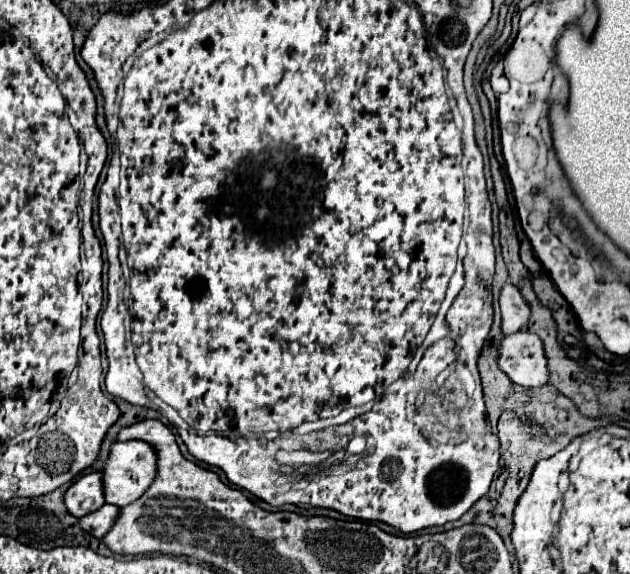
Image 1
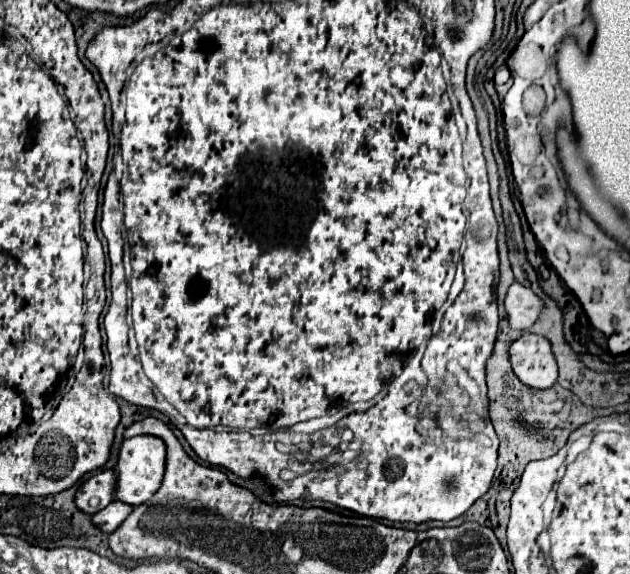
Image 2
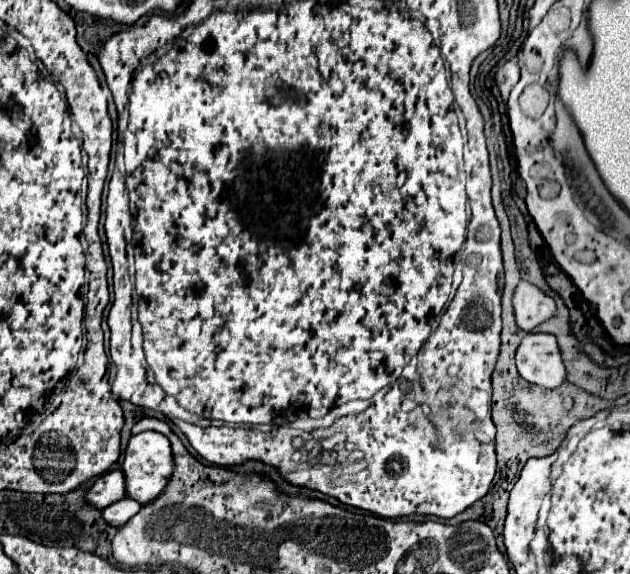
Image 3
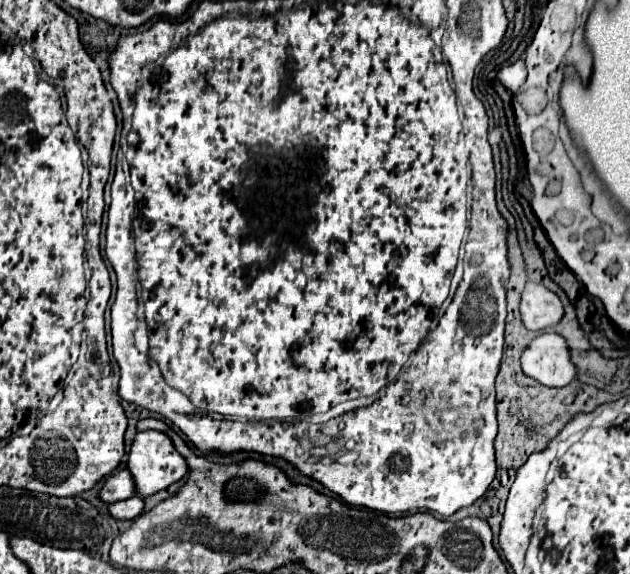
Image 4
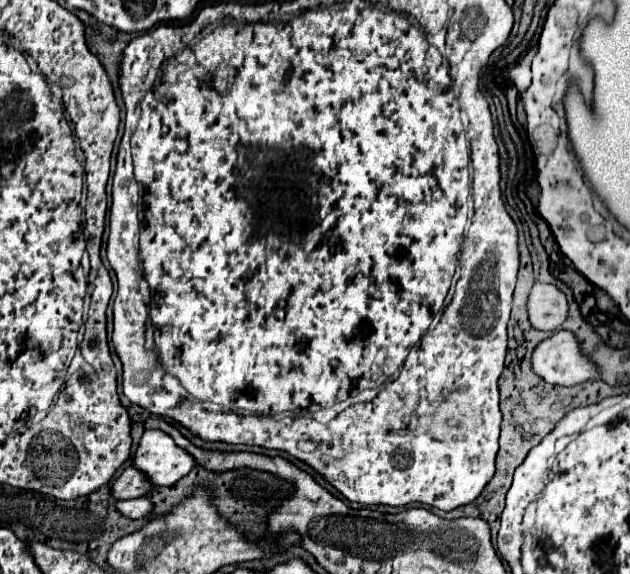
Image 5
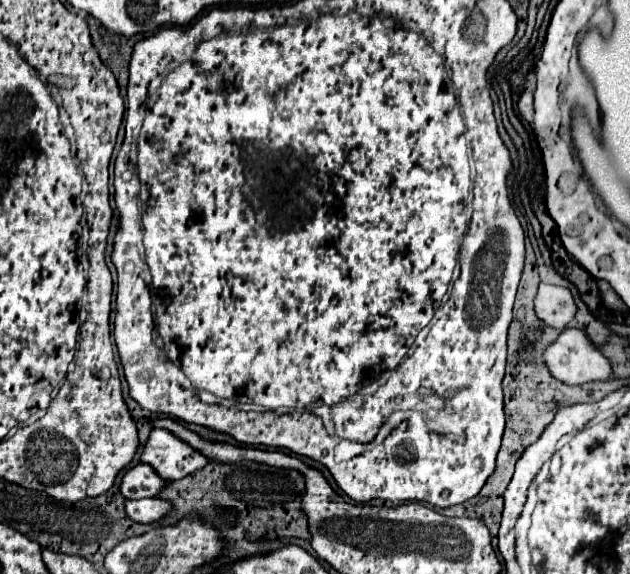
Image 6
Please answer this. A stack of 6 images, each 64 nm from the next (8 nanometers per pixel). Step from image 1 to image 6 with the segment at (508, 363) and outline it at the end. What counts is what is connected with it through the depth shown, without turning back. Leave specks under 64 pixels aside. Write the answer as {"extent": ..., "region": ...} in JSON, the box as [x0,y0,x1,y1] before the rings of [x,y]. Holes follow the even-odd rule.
{"extent":[544,328,612,384],"region":[[[566,328],[560,332],[554,344],[550,344],[544,352],[544,360],[548,364],[548,370],[552,376],[566,384],[586,384],[594,380],[610,380],[612,378],[612,362],[602,354],[602,350],[588,338],[584,330],[578,328]]]}

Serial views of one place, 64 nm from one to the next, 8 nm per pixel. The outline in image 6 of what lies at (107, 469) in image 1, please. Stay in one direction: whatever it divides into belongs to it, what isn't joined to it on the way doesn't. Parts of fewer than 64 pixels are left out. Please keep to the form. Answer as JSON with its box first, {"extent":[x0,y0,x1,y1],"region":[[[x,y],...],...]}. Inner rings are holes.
{"extent":[142,428,210,480],"region":[[[154,428],[146,442],[142,462],[152,464],[152,468],[156,468],[156,472],[160,472],[160,476],[166,480],[180,480],[192,472],[202,470],[210,458],[190,444],[184,444],[184,440],[172,432]]]}

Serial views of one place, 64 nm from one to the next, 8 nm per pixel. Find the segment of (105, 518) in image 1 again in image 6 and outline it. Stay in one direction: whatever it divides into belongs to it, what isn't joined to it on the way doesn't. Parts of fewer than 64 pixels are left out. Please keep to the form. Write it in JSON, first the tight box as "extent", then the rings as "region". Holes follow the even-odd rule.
{"extent":[126,498,174,524],"region":[[[142,498],[142,500],[128,500],[126,512],[132,520],[140,524],[160,522],[168,512],[172,512],[174,504],[164,498]]]}

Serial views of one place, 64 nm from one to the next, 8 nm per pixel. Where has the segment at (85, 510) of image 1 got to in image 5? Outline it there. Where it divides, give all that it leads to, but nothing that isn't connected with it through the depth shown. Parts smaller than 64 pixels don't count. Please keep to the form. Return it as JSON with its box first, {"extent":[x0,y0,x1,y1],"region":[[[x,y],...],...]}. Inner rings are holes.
{"extent":[112,466,154,500],"region":[[[128,466],[122,472],[122,476],[114,482],[112,494],[116,500],[132,500],[132,498],[148,496],[152,488],[154,488],[154,484],[150,482],[150,478],[144,472],[140,472],[134,466]]]}

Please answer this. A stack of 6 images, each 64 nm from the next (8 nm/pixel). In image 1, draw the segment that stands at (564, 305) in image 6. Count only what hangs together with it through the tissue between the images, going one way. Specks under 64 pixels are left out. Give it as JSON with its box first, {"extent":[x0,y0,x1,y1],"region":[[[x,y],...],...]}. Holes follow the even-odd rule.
{"extent":[500,284,530,334],"region":[[[506,284],[500,292],[500,310],[502,310],[502,332],[514,334],[530,322],[530,304],[520,294],[514,284]]]}

